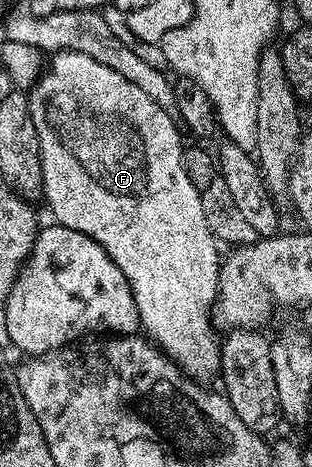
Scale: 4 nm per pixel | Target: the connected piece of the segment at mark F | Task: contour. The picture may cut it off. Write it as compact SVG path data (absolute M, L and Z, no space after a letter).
M56 52L50 57L45 71L35 81L27 97L29 114L33 118L33 126L37 130L39 149L41 150L41 174L43 175L42 197L46 200L53 215L54 223L64 224L73 230L81 230L81 234L89 234L93 242L97 242L117 262L117 268L125 274L129 286L133 290L133 302L137 302L137 314L142 331L158 347L162 348L192 380L200 382L211 382L220 375L219 371L219 349L221 347L221 336L213 323L213 309L219 298L219 265L221 263L220 245L211 232L205 220L202 209L202 198L200 192L189 182L189 174L185 174L183 165L183 150L185 141L179 137L180 125L176 117L166 112L149 94L144 94L140 88L133 86L129 78L121 78L117 70L109 70L109 66L101 66L89 54L77 54L76 52Z

